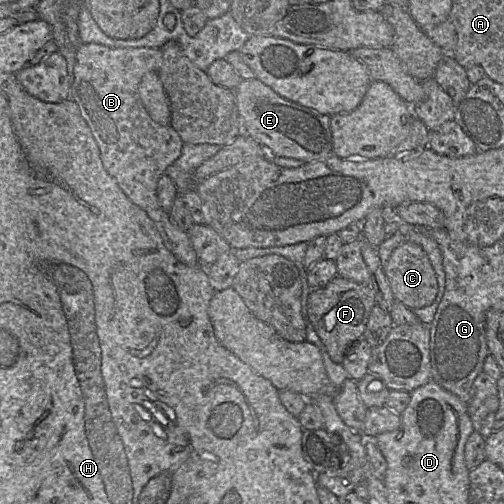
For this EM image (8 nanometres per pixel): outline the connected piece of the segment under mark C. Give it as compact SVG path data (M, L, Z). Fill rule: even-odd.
M406 241L391 253L384 268L395 300L411 310L431 305L438 293L438 283L435 271L423 248Z

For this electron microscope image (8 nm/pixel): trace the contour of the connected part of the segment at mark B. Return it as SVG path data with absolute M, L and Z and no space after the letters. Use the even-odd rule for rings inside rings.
M96 43L81 44L76 53L70 98L78 105L98 144L105 170L116 179L126 196L147 213L160 232L166 248L179 261L195 267L199 265L199 259L188 233L173 223L170 214L163 210L157 197L158 181L166 169L180 157L184 142L172 125L162 126L150 117L139 94L142 78L147 72L158 72L162 59L162 50L159 48L110 48Z

